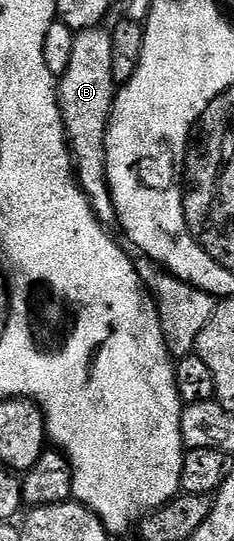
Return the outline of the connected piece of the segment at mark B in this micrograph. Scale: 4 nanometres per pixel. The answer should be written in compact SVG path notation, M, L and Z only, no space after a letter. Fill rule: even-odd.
M110 30L81 31L74 39L72 60L58 82L58 107L62 109L62 123L66 125L66 141L74 156L78 185L90 199L94 215L103 224L113 223L116 218L110 184L106 181L106 129L110 127L115 93Z

